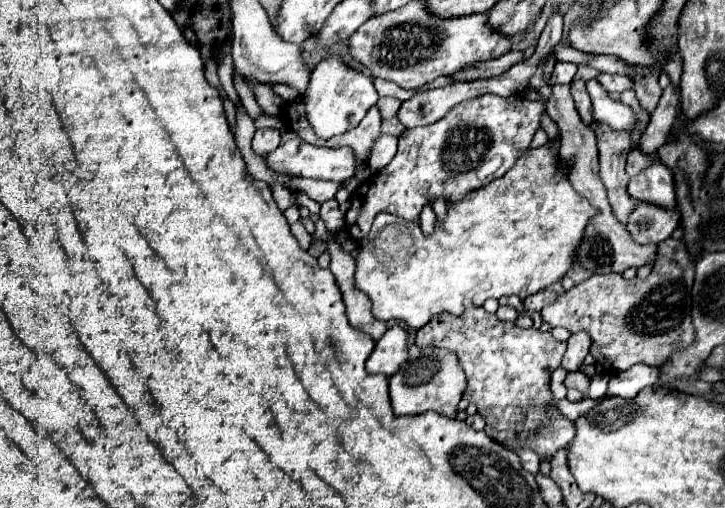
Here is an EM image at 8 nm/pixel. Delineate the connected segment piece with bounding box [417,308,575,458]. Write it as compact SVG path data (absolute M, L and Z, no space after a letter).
M471 308L461 316L437 314L421 330L417 330L417 344L435 344L457 352L459 364L467 376L465 398L477 406L477 412L485 418L485 432L509 450L529 446L541 458L553 456L573 440L575 430L571 420L559 414L557 408L545 408L553 398L549 382L551 372L561 364L565 342L559 342L551 332L539 332L535 328L523 330L513 322L501 322L495 314L483 308Z

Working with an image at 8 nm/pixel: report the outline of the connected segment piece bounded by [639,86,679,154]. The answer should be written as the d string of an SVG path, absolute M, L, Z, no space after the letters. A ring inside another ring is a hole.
M667 86L663 90L663 96L657 108L651 112L647 130L639 140L639 150L643 154L655 154L667 142L667 134L675 122L677 108L679 108L679 94L675 92L673 86Z

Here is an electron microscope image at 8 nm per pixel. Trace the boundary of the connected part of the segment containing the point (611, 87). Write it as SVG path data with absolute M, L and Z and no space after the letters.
M599 74L595 80L597 80L607 92L623 92L623 90L633 88L631 78L627 78L627 76L623 76L623 74Z

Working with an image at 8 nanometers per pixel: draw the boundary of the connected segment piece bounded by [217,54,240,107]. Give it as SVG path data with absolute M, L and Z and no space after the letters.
M231 54L223 56L221 64L218 65L218 76L221 82L221 87L227 94L227 97L234 103L237 107L240 104L240 98L235 90L233 84L233 61Z

